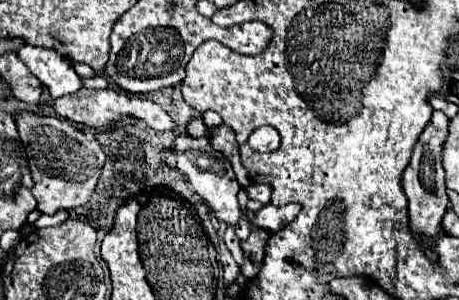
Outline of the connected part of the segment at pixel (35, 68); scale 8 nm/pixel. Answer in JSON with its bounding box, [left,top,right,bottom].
[19,45,81,97]

